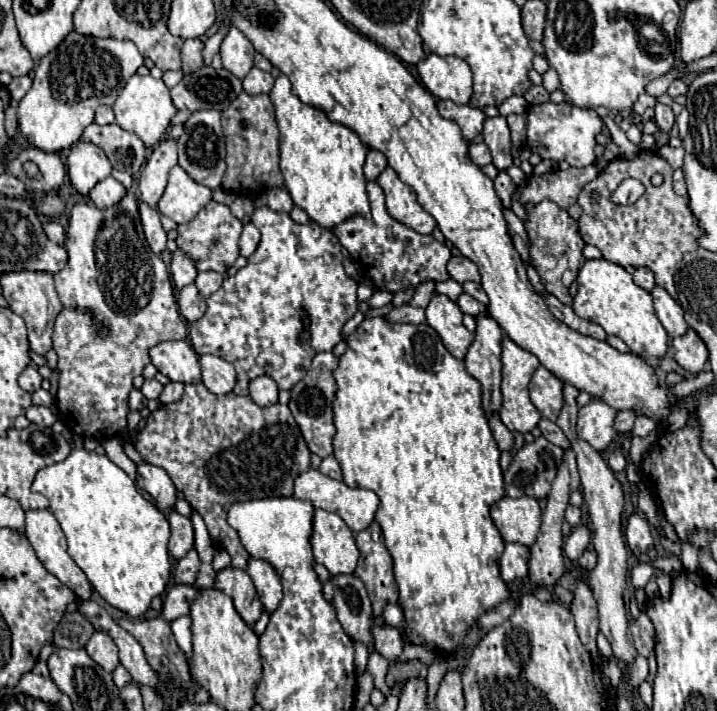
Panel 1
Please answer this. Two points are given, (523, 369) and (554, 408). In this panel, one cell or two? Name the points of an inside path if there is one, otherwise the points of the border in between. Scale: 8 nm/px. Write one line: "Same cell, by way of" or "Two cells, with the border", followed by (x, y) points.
Two cells, with the border (540, 365), (539, 368), (537, 368), (535, 374), (533, 374), (528, 389), (531, 402), (533, 403), (533, 406), (537, 408), (539, 414), (542, 417)

